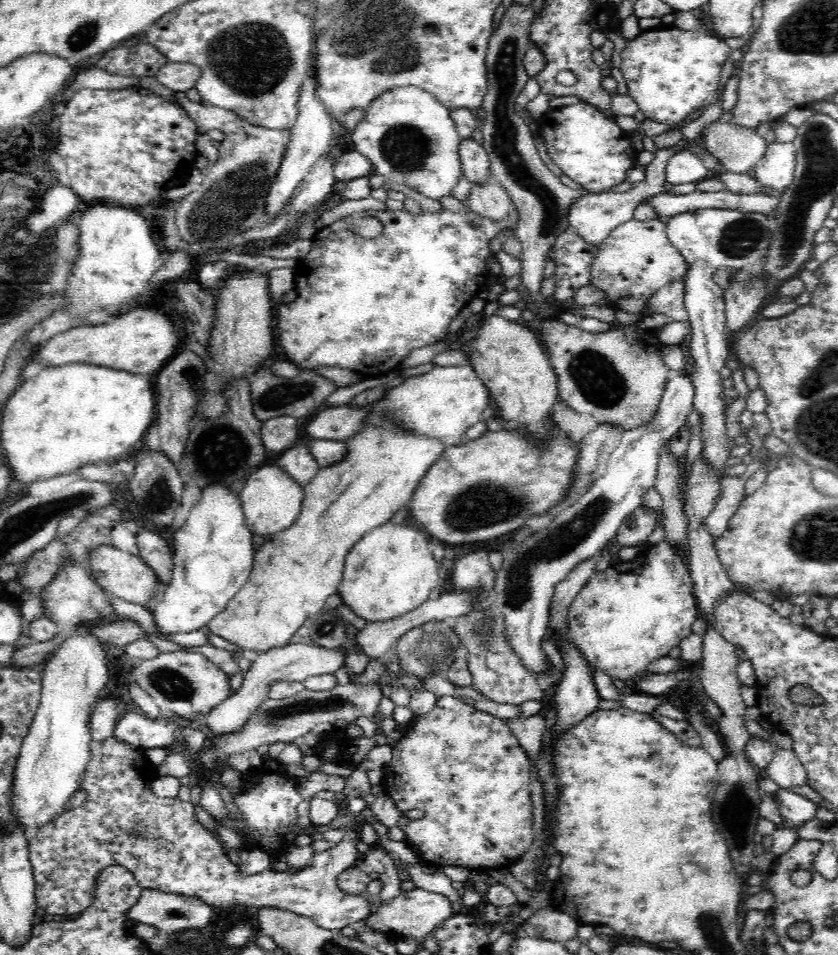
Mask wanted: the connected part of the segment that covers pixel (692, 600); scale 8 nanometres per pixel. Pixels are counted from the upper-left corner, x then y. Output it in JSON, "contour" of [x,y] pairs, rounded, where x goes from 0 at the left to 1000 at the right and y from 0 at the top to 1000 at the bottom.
{"contour":[[[786,569],[771,573],[752,587],[740,586],[721,598],[706,601],[695,620],[680,632],[675,667],[695,682],[708,698],[720,702],[730,711],[754,712],[767,707],[776,693],[795,687],[804,676],[810,676],[813,670],[823,666],[826,653],[833,645],[834,637],[819,583],[796,569]]]}

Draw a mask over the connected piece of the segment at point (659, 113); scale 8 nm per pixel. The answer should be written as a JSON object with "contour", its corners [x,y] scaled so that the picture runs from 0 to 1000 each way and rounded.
{"contour":[[[790,27],[784,31],[766,34],[757,42],[747,44],[739,73],[748,86],[749,98],[761,108],[763,115],[771,124],[797,132],[809,132],[811,128],[823,126],[831,115],[840,116],[859,105],[859,77],[872,52],[865,42],[846,35]]]}

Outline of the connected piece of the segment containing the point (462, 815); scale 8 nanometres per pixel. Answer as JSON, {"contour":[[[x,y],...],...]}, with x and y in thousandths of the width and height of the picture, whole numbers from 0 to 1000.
{"contour":[[[527,729],[520,733],[518,741],[507,748],[499,750],[496,758],[490,758],[481,772],[468,784],[468,794],[461,804],[457,805],[458,823],[457,837],[468,840],[476,852],[471,863],[483,871],[483,881],[495,890],[505,904],[514,904],[521,909],[525,907],[555,907],[556,909],[572,912],[581,912],[593,908],[606,908],[611,903],[622,897],[635,886],[635,839],[634,839],[634,796],[628,786],[621,781],[611,763],[603,755],[580,748],[574,743],[553,736],[541,729]]]}

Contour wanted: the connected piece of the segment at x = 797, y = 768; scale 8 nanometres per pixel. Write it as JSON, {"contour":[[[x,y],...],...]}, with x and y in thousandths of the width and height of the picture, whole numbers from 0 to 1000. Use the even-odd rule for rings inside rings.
{"contour":[[[932,782],[925,785],[911,812],[921,815],[933,825],[942,826],[962,821],[963,816],[962,805],[952,796],[946,784],[933,784]]]}

